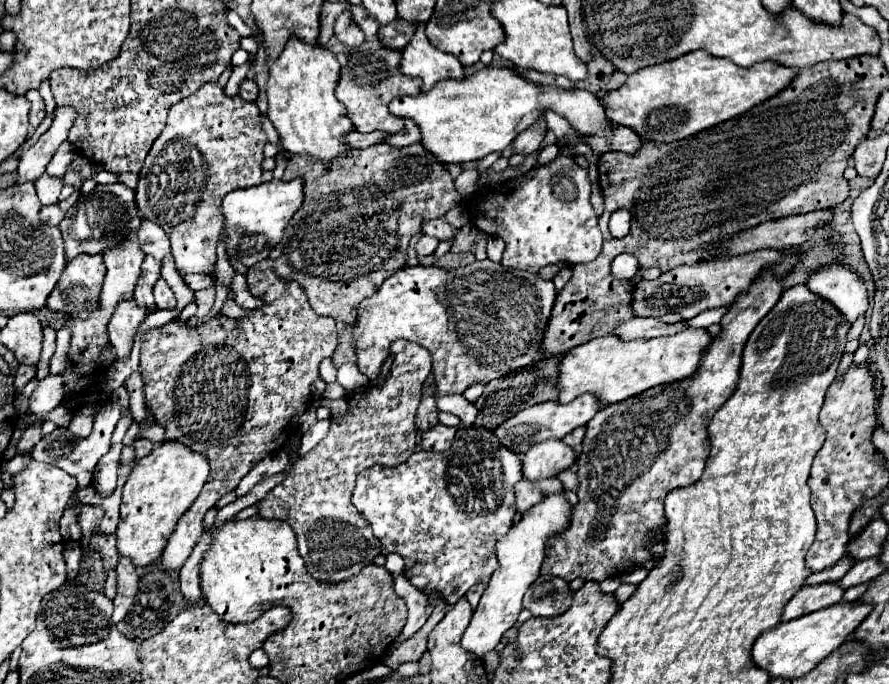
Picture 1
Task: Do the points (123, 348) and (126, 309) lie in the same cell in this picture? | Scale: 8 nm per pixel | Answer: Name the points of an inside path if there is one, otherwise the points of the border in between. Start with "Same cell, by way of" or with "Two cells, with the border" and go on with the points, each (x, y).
Same cell, by way of (124, 329)

